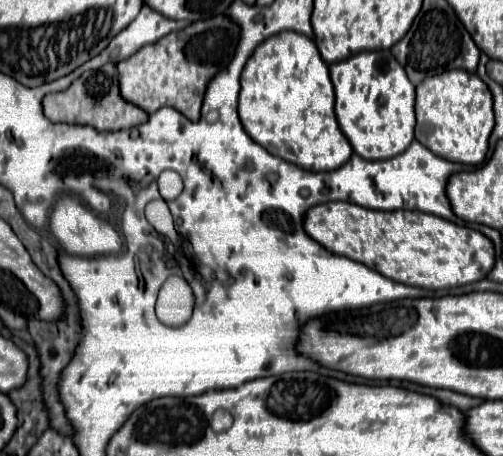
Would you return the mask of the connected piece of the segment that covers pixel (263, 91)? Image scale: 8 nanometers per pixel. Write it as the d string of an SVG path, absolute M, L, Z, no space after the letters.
M282 31L262 41L242 71L238 115L244 131L266 151L308 171L338 169L352 155L334 115L334 89L314 41Z

